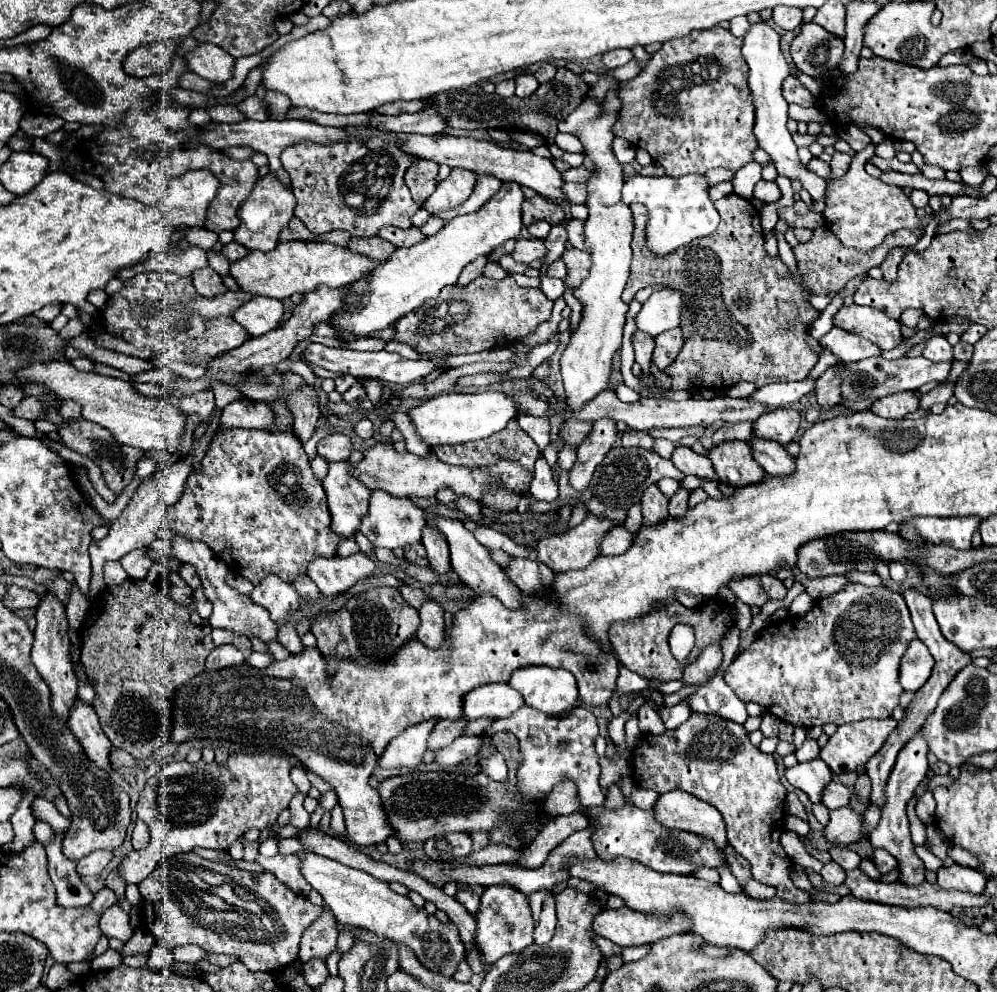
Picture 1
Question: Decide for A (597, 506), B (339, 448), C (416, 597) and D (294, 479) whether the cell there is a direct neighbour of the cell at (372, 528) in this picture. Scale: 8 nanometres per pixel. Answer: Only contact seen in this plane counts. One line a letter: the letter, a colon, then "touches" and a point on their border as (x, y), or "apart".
A: apart
B: apart
C: apart
D: apart

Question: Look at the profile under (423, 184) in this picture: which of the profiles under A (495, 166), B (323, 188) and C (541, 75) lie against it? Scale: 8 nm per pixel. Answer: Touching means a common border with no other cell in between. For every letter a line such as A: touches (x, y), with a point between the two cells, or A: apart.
A: touches (427, 159)
B: touches (408, 187)
C: apart

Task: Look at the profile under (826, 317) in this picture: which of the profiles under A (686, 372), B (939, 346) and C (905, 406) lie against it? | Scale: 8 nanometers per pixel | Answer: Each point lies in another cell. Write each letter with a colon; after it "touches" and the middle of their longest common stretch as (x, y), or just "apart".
A: touches (813, 321)
B: apart
C: apart

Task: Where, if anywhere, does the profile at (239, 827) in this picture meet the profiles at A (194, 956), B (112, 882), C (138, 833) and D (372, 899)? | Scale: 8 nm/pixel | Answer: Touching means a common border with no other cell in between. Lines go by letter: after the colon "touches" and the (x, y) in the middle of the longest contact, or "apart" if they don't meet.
A: apart
B: touches (121, 876)
C: touches (148, 832)
D: apart

